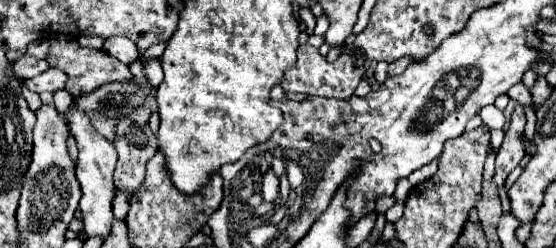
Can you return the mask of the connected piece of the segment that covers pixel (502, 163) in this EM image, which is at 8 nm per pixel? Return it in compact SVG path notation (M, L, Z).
M516 106L514 114L512 114L512 122L510 128L506 130L506 138L496 154L496 174L494 174L494 184L498 188L504 186L504 180L508 178L508 174L520 164L520 160L524 158L524 146L520 142L520 134L524 132L526 126L526 118L524 118L524 110L522 106Z

